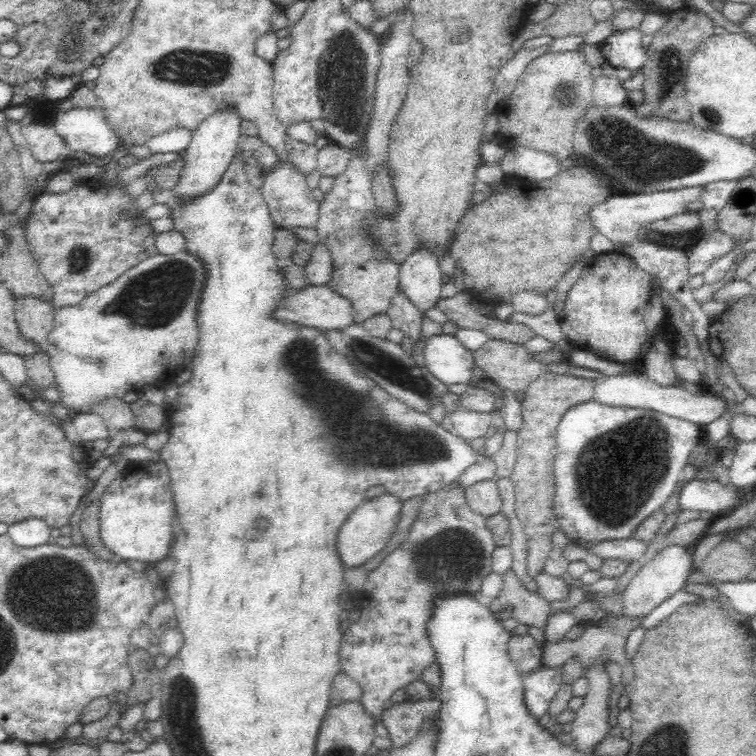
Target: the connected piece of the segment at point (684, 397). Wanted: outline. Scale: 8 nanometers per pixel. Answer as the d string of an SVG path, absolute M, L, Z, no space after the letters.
M642 372L639 375L604 376L600 375L594 383L593 399L600 404L614 407L638 408L654 410L666 416L688 420L698 425L707 425L724 414L729 405L722 397L712 395L708 389L703 389L699 395L682 390L678 384L662 387L652 380L648 380Z

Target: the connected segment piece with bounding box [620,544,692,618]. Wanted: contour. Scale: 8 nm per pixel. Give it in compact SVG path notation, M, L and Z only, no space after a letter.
M678 544L664 547L662 551L659 551L640 568L640 571L625 588L624 594L620 598L625 610L625 616L646 617L660 602L676 592L682 591L691 572L691 554L688 553L687 547Z

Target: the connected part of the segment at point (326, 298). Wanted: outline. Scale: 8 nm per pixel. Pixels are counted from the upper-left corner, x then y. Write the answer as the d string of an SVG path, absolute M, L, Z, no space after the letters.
M307 285L303 290L292 290L284 297L274 310L274 319L294 322L310 328L318 328L322 331L342 330L349 327L354 321L354 308L351 302L334 292L329 285Z

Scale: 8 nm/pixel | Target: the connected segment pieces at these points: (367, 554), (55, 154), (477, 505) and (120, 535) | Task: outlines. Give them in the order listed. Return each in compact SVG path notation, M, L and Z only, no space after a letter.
M386 492L376 498L366 498L358 508L352 511L350 517L344 522L338 532L338 555L345 569L363 565L369 559L377 556L396 532L396 526L402 512L401 498Z
M30 123L23 125L26 143L34 159L46 163L53 160L68 160L72 157L71 150L64 143L63 138L56 133L52 125Z
M496 479L471 484L465 489L465 499L470 510L481 516L490 517L501 512L502 499Z
M162 461L128 462L99 496L101 543L121 561L142 561L151 565L170 556L174 542L175 502L169 470Z

